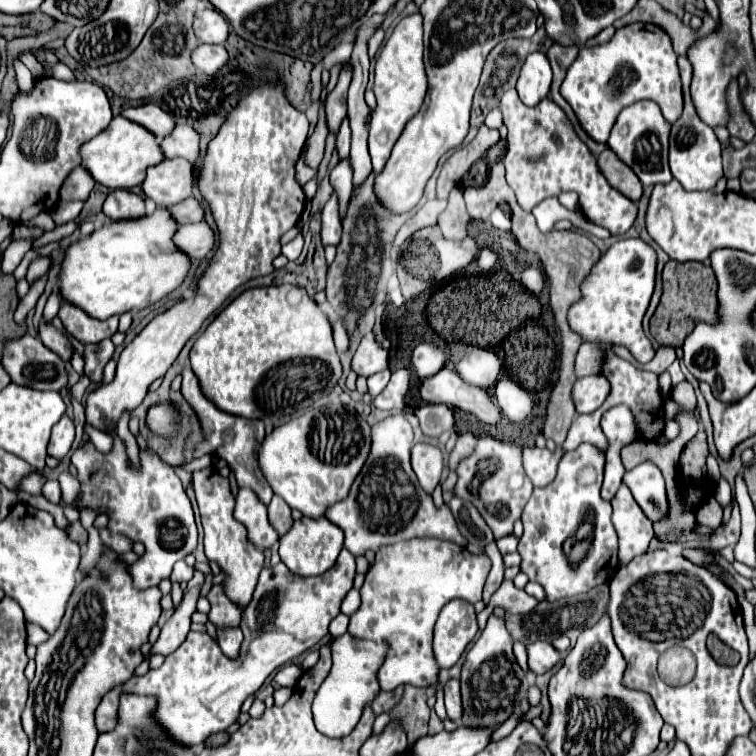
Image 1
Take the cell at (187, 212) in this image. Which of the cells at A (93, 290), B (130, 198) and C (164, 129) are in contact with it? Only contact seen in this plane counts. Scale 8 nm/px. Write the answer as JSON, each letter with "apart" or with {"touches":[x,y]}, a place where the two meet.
{"A":{"touches":[172,217]},"B":"apart","C":"apart"}

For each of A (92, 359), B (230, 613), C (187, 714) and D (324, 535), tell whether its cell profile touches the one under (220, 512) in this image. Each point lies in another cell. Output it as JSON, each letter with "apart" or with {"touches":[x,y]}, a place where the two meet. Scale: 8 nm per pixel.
{"A":"apart","B":{"touches":[229,598]},"C":{"touches":[254,587]},"D":"apart"}

